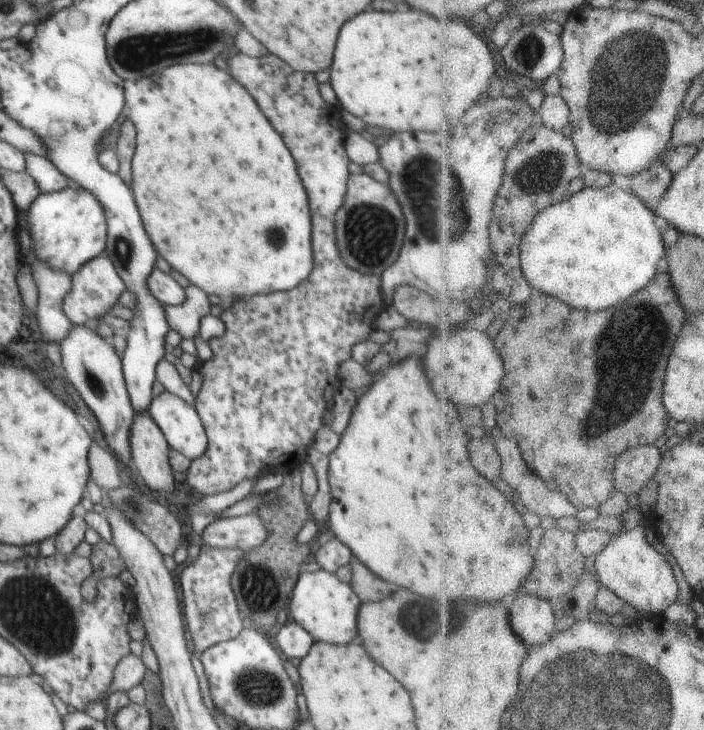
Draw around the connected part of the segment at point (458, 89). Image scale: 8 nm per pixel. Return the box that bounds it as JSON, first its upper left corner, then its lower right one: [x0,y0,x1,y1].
[329,10,496,132]

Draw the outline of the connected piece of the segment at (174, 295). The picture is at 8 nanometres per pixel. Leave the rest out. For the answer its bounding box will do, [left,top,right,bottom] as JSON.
[146,266,186,306]

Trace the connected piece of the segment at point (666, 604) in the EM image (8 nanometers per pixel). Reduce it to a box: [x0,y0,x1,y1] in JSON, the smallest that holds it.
[593,516,680,616]

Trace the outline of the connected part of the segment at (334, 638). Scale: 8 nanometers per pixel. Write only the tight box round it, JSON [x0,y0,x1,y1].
[288,570,360,645]

